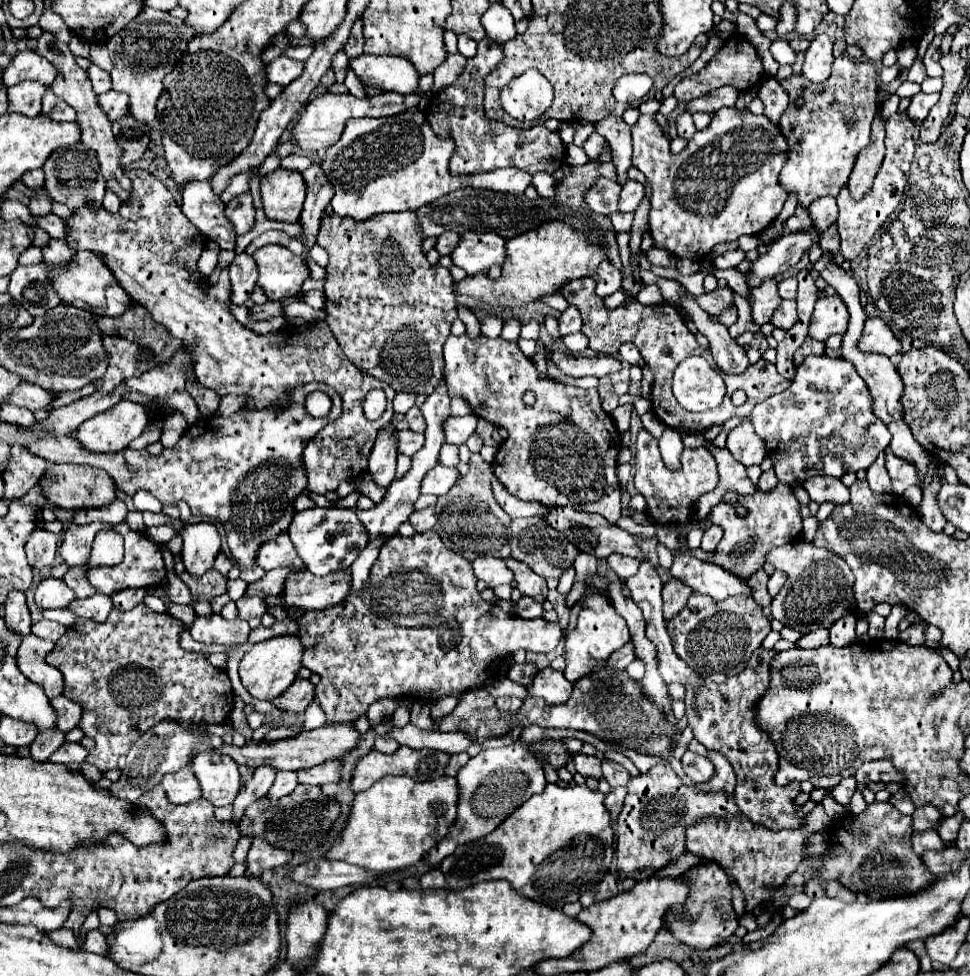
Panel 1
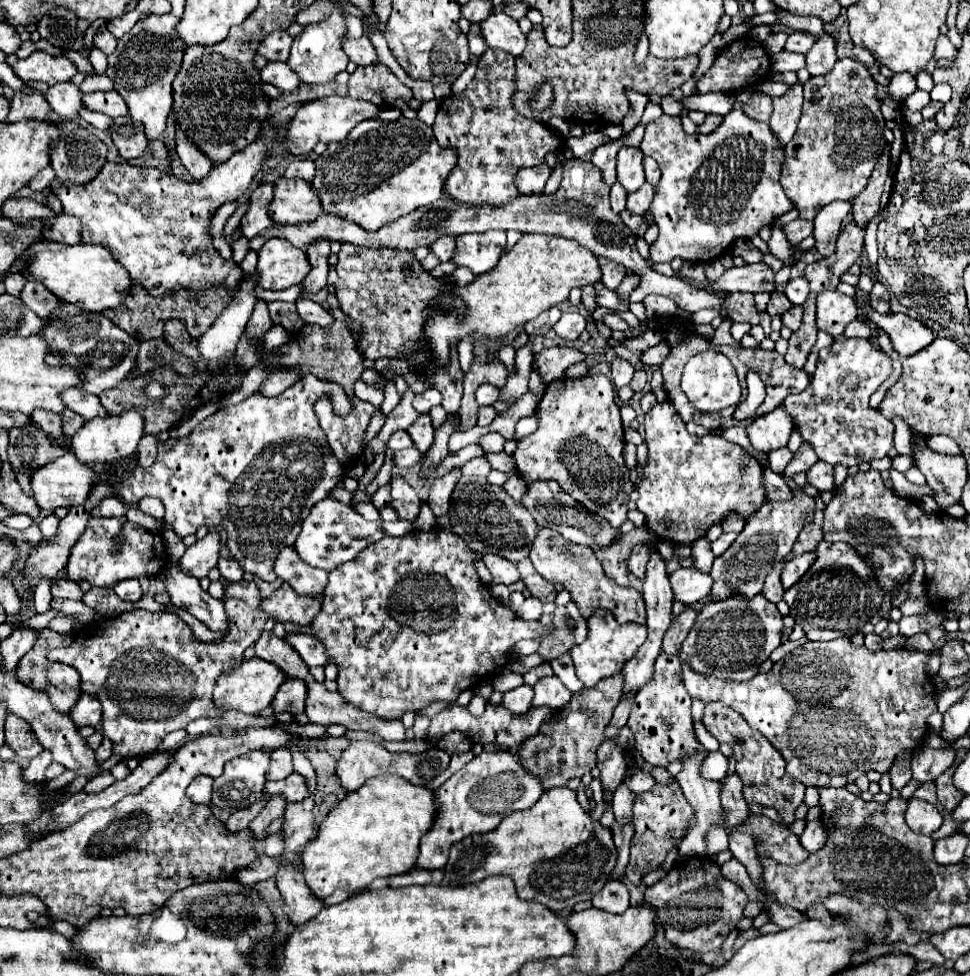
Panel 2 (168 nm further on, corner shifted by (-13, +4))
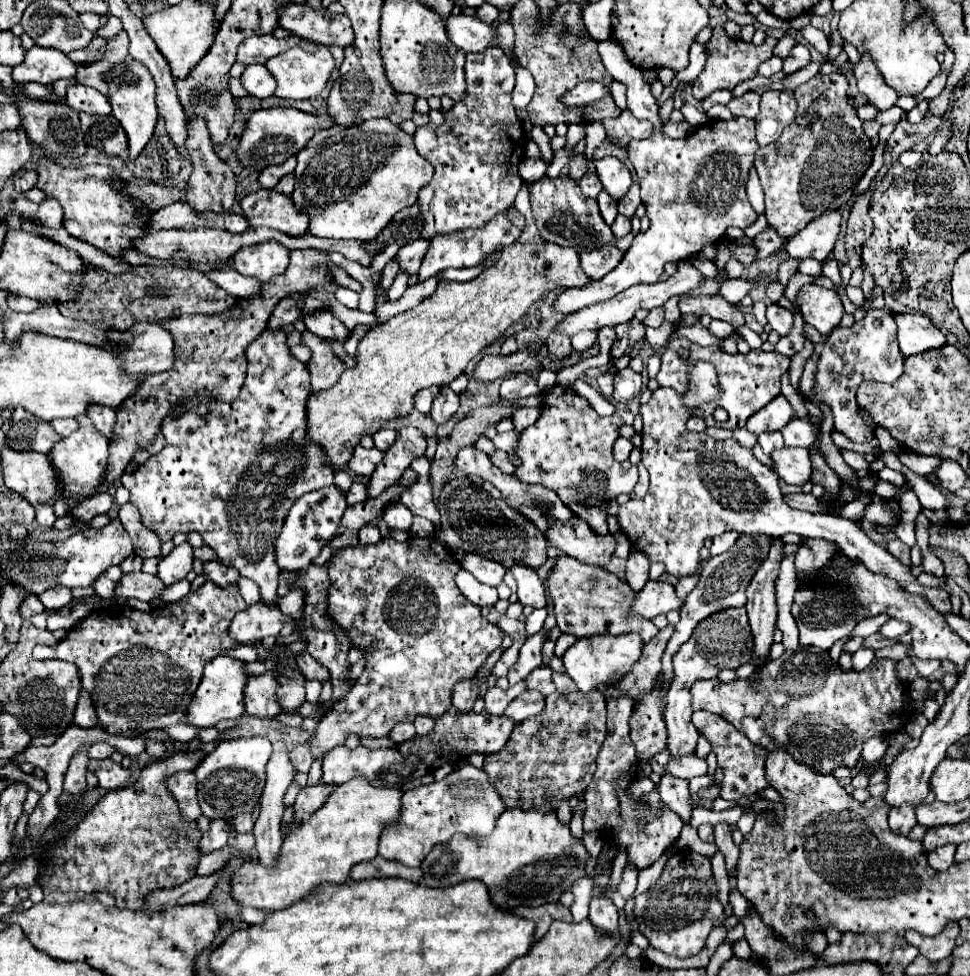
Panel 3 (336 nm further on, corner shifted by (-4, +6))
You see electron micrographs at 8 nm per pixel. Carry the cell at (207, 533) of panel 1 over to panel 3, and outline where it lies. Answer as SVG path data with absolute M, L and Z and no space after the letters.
M183 543L159 561L157 577L165 585L171 585L175 581L181 581L191 571L191 565L193 565L193 547L189 543Z

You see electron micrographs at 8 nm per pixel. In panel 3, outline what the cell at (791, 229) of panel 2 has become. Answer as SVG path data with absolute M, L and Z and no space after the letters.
M767 227L753 239L753 247L757 249L757 259L765 259L783 247L783 239L771 227Z

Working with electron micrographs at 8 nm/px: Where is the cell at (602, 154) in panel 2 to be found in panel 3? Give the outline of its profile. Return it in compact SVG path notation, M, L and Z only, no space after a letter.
M585 173L585 175L581 177L581 181L579 181L579 187L581 187L583 195L585 195L585 197L591 197L591 199L595 199L595 197L601 193L601 189L603 189L595 173Z

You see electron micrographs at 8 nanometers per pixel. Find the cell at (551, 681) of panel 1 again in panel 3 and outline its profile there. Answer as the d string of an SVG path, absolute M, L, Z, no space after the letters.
M523 691L515 701L509 703L505 715L511 717L515 723L525 721L527 717L535 717L543 711L545 707L545 697L539 695L539 691Z

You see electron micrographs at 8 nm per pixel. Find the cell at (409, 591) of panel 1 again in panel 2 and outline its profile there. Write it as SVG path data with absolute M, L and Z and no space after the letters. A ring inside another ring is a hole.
M432 529L428 533L416 531L416 533L406 533L404 537L386 537L384 541L378 541L376 545L370 545L356 559L336 567L330 573L330 579L328 579L328 585L326 585L326 597L324 597L320 613L310 623L310 633L324 645L328 661L338 667L338 679L336 679L338 691L350 705L354 705L362 711L368 711L376 717L382 717L382 719L400 719L406 711L414 713L414 711L426 707L432 701L454 701L462 691L466 691L470 687L476 687L476 685L482 685L482 683L490 681L492 677L496 677L508 665L510 653L512 653L512 649L518 641L522 641L522 639L544 641L546 637L550 637L556 631L554 623L544 625L538 619L536 621L526 621L526 619L518 617L512 609L508 609L506 605L496 601L492 597L488 585L476 573L476 561L480 557L482 557L480 553L468 549L468 545L464 545L464 541L460 541L460 537L454 535L450 529ZM376 631L382 631L386 635L378 637ZM378 639L382 643L378 643Z

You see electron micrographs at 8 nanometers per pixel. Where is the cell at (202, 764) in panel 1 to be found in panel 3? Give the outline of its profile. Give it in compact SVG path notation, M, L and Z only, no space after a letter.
M235 737L221 741L213 751L203 757L203 763L195 767L197 787L199 787L199 805L205 817L209 819L231 819L239 813L249 813L259 805L263 783L265 783L265 765L271 755L269 739L255 737Z

